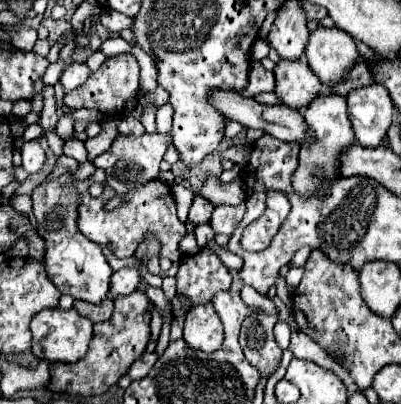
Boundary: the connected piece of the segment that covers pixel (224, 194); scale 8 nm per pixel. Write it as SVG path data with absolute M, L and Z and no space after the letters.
M211 176L205 180L201 194L207 200L211 200L215 206L217 204L239 204L245 200L245 186L243 186L241 178L237 178L229 184L223 184L219 178Z

